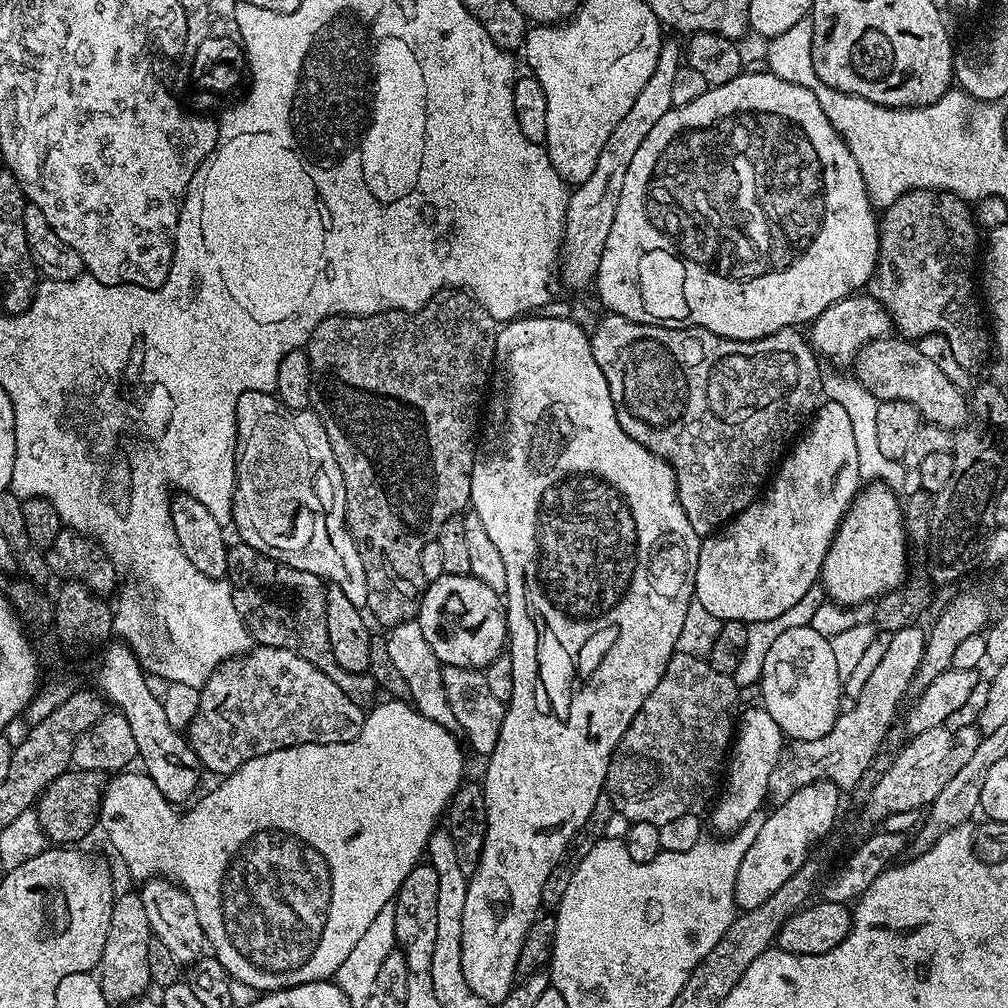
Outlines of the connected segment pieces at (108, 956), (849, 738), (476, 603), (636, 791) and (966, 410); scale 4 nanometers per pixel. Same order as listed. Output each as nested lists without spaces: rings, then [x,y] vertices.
[[[135,891],[125,896],[117,895],[112,902],[110,914],[110,930],[106,934],[106,950],[102,950],[102,958],[98,965],[98,975],[102,994],[106,994],[109,1005],[123,1005],[130,1000],[141,999],[147,988],[153,987],[150,978],[150,966],[146,953],[150,950],[150,942],[154,939],[150,918],[146,918],[146,906],[142,906],[142,898]]]
[[[920,626],[891,633],[890,646],[886,646],[886,654],[879,660],[878,667],[870,673],[866,686],[862,686],[862,694],[855,697],[849,703],[852,705],[849,708],[847,705],[836,717],[830,734],[822,734],[822,738],[785,743],[774,771],[770,773],[768,800],[773,805],[786,802],[786,798],[798,794],[802,786],[810,786],[814,782],[828,780],[837,788],[847,790],[867,774],[872,759],[879,754],[896,720],[900,703],[906,700],[914,670],[918,670],[918,662],[922,662],[925,639],[925,629],[920,629]]]
[[[442,575],[431,581],[424,589],[421,599],[418,623],[422,630],[422,638],[430,642],[430,650],[440,660],[441,665],[449,668],[474,668],[483,670],[487,668],[494,658],[498,658],[505,651],[508,639],[508,618],[506,604],[501,593],[490,590],[486,582],[482,582],[474,575],[450,576]]]
[[[676,651],[666,666],[666,674],[660,679],[658,686],[650,690],[646,702],[642,702],[638,714],[634,714],[626,734],[622,734],[612,755],[606,795],[611,800],[613,809],[619,815],[621,812],[625,821],[634,824],[650,822],[657,826],[671,822],[682,814],[703,813],[703,808],[709,807],[722,784],[722,773],[734,743],[734,725],[738,720],[736,704],[738,705],[738,689],[732,676],[714,670],[714,666],[705,657]]]
[[[907,338],[892,339],[871,340],[869,344],[860,349],[854,361],[855,379],[858,383],[866,390],[870,390],[870,394],[874,394],[879,401],[910,402],[910,406],[914,406],[920,411],[921,421],[937,424],[949,430],[961,429],[970,419],[970,400],[965,389],[954,386],[954,382],[950,382],[950,378],[946,378],[946,374],[942,374],[942,370],[938,370],[938,366],[934,366],[934,362],[930,362],[930,358],[926,358],[926,354],[922,354],[919,343]]]

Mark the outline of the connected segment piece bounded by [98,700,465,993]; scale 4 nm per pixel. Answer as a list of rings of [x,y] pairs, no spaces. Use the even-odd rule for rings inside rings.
[[[388,700],[385,704],[377,703],[365,715],[362,734],[358,734],[358,738],[341,744],[299,744],[290,746],[286,750],[274,750],[265,756],[250,758],[250,762],[246,762],[238,770],[223,777],[217,783],[220,785],[213,792],[206,793],[204,797],[201,795],[191,805],[193,808],[189,812],[182,813],[181,816],[143,771],[121,771],[107,781],[107,788],[101,798],[98,820],[102,826],[104,823],[113,850],[120,855],[121,862],[128,867],[129,874],[136,879],[136,882],[150,880],[154,876],[163,876],[177,881],[181,888],[189,889],[194,910],[198,910],[198,922],[202,922],[207,947],[211,955],[215,956],[218,962],[222,962],[222,966],[233,980],[255,988],[261,993],[276,992],[280,988],[293,988],[306,982],[327,980],[335,977],[338,966],[346,962],[350,950],[354,950],[358,938],[362,938],[363,932],[366,931],[366,926],[374,922],[378,910],[395,901],[396,892],[402,886],[402,882],[406,882],[406,874],[410,874],[410,870],[414,870],[414,866],[421,863],[428,847],[430,834],[436,831],[442,817],[448,811],[452,795],[457,792],[465,779],[465,749],[461,741],[459,739],[456,741],[452,734],[438,722],[417,712],[411,703],[403,704],[400,700]]]

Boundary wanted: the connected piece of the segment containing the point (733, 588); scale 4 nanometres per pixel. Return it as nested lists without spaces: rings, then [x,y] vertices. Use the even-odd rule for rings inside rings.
[[[825,399],[817,407],[802,435],[779,461],[762,495],[723,528],[701,539],[694,599],[702,602],[702,606],[706,606],[706,610],[710,610],[710,614],[722,622],[741,620],[743,624],[750,625],[784,614],[818,583],[820,567],[830,550],[830,542],[861,487],[858,449],[854,443],[854,429],[850,427],[850,417],[843,406],[838,406],[838,402]]]

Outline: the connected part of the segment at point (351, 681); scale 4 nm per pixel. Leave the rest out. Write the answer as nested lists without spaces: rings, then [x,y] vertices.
[[[236,542],[228,549],[226,582],[232,587],[234,606],[257,645],[294,650],[294,654],[306,658],[306,662],[314,662],[322,674],[342,686],[346,698],[359,708],[368,710],[377,703],[376,680],[372,674],[342,670],[334,658],[334,650],[330,650],[326,626],[328,588],[317,573],[298,570],[291,564],[279,564],[248,544]]]

